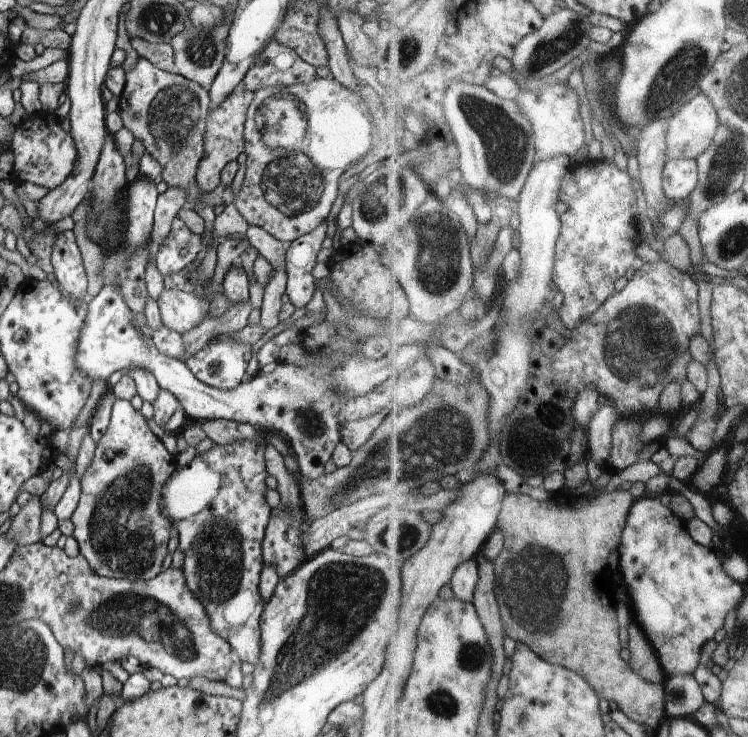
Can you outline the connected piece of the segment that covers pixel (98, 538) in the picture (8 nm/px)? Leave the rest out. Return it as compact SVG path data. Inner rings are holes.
M116 399L112 406L108 428L106 432L103 433L102 438L98 440L90 466L86 468L86 474L83 474L80 479L81 495L76 510L74 510L70 518L74 525L72 536L78 541L79 552L86 558L90 568L96 572L96 574L108 578L130 579L131 581L140 578L142 580L150 580L153 576L158 576L158 573L162 570L164 557L168 554L168 540L170 540L170 532L172 529L170 520L162 514L162 507L160 506L162 488L164 488L170 476L175 474L177 468L178 465L175 462L174 456L166 450L164 443L154 435L150 426L148 426L148 421L142 416L140 411L136 411L129 400Z

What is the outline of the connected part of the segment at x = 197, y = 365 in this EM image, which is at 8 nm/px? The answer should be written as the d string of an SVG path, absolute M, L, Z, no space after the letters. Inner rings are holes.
M218 334L185 362L200 382L220 390L230 390L241 383L253 356L250 344L236 344L228 335Z

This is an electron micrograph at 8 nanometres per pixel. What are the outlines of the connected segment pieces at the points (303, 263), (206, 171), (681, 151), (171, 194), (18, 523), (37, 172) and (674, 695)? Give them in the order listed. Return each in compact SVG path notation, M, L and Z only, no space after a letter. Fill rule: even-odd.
M322 222L314 232L293 240L286 249L286 290L289 302L295 308L304 308L312 300L316 290L316 280L312 268L317 263L317 254L322 241L327 238L327 225Z
M235 90L220 104L220 108L209 110L206 130L204 131L204 156L197 166L196 184L200 192L212 192L221 184L222 168L236 160L244 152L243 128L247 118L247 110L253 101L255 93L252 91Z
M708 94L698 95L670 119L668 162L700 158L710 150L723 126Z
M168 187L164 193L158 195L154 212L153 229L151 230L149 262L155 260L162 242L170 234L178 219L178 210L186 206L186 190Z
M38 492L28 500L28 504L20 509L13 518L10 530L5 534L8 540L14 540L17 547L42 543L40 533L40 515L42 514L41 497Z
M43 110L27 114L16 125L10 144L14 155L12 179L18 183L30 181L53 189L68 179L70 172L74 170L78 156L74 139L70 136L70 132L64 131L61 121L55 114Z
M696 675L668 679L666 688L667 712L676 719L686 718L686 716L696 717L709 703L702 683Z

